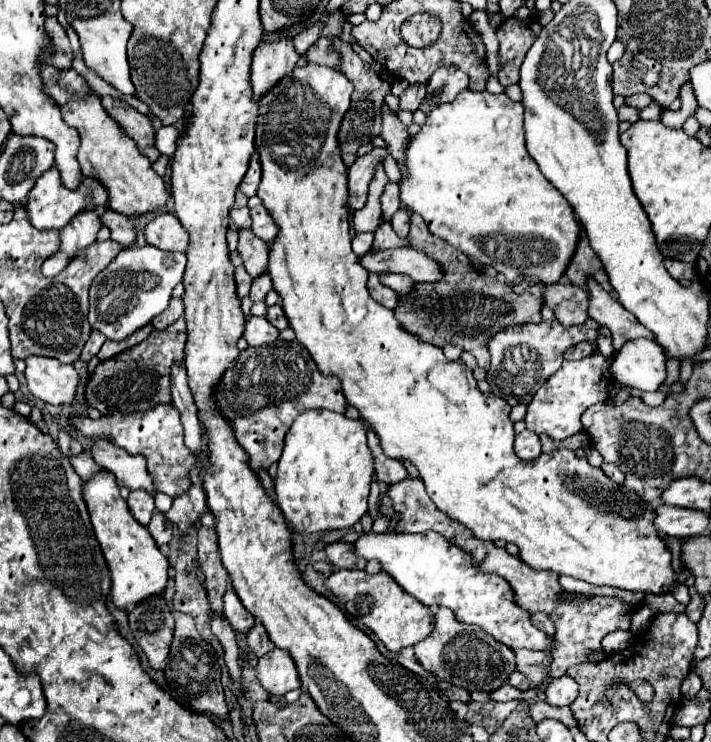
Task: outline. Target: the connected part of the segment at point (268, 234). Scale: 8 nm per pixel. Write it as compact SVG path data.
M265 206L251 208L251 218L253 218L253 232L265 242L273 242L275 236L279 234L279 228L273 222L271 214L265 210Z

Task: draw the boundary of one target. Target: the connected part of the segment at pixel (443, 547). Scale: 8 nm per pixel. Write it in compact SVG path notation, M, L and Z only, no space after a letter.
M421 532L421 534L361 534L355 542L355 554L367 560L375 558L381 562L383 570L395 578L395 582L423 602L429 608L447 606L455 612L459 622L477 624L487 634L497 638L499 642L507 644L509 648L529 648L549 652L553 648L553 640L537 630L531 624L531 614L517 606L515 594L505 578L499 574L481 572L473 562L471 556L455 548L437 532Z

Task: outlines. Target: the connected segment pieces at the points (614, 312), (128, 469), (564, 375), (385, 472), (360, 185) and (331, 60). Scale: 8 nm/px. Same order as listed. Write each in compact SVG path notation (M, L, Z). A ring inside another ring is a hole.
M595 280L587 284L589 288L589 316L611 330L613 348L619 350L625 342L635 338L655 340L655 334L647 330L631 312L623 310L617 298L607 294Z
M99 440L93 444L91 454L97 464L107 468L111 474L115 474L117 484L125 486L129 490L145 490L151 496L155 496L155 484L151 482L151 476L145 466L145 458L141 454L133 456L127 454L127 450L115 446L109 440Z
M595 352L587 358L581 358L581 360L575 360L575 362L565 360L563 366L535 392L531 404L527 406L527 416L525 416L527 428L533 430L535 434L547 434L555 442L561 442L561 440L581 432L583 430L581 414L591 404L605 402L609 396L609 386L613 382L611 370L609 370L611 362L613 362L613 356L605 358L599 352Z
M367 428L367 446L373 454L373 466L375 466L375 474L377 474L379 482L391 486L391 484L397 484L407 478L407 470L405 470L403 462L395 460L395 458L387 458L383 454L379 438L373 434L371 428Z
M375 148L371 154L367 156L359 156L347 170L347 190L349 190L349 200L347 200L347 208L351 210L359 210L365 206L367 202L367 188L369 182L375 174L375 166L379 162L379 158L385 158L389 152L387 148Z
M319 38L307 52L307 62L313 64L325 64L331 68L337 68L341 64L341 54L335 50L335 46L331 44L331 40L327 38Z

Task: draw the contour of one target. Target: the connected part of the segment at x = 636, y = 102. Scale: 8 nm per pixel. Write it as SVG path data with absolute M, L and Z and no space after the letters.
M633 94L633 96L627 96L627 98L625 98L625 104L627 104L627 106L633 106L633 108L637 108L637 110L649 106L651 102L653 102L653 98L647 96L647 94Z

